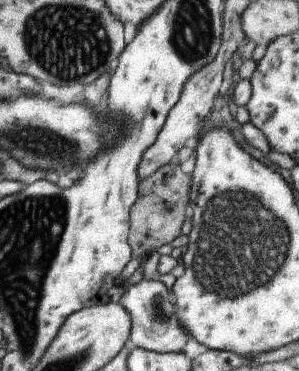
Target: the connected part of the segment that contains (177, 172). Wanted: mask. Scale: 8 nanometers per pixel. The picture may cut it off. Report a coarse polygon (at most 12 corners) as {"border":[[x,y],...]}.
{"border":[[167,164],[138,181],[133,258],[181,235],[192,178]]}

